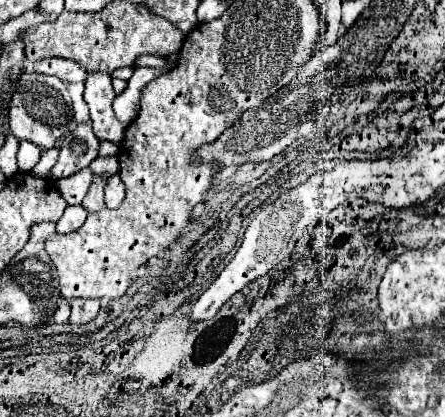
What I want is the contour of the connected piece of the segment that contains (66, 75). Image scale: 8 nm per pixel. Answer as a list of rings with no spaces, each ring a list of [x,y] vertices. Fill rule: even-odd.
[[[49,59],[49,61],[39,61],[33,65],[35,73],[45,73],[45,75],[55,75],[61,81],[67,83],[85,83],[87,81],[87,69],[83,69],[75,61],[65,61],[65,59]]]

